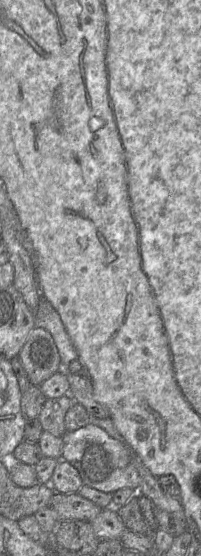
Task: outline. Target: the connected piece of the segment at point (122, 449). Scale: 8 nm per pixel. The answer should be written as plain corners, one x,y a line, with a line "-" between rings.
88,424
62,435
61,459
70,463
79,473
85,486
98,491
111,493
122,488
138,491
140,476
133,462
133,452
123,441
108,435
100,427

